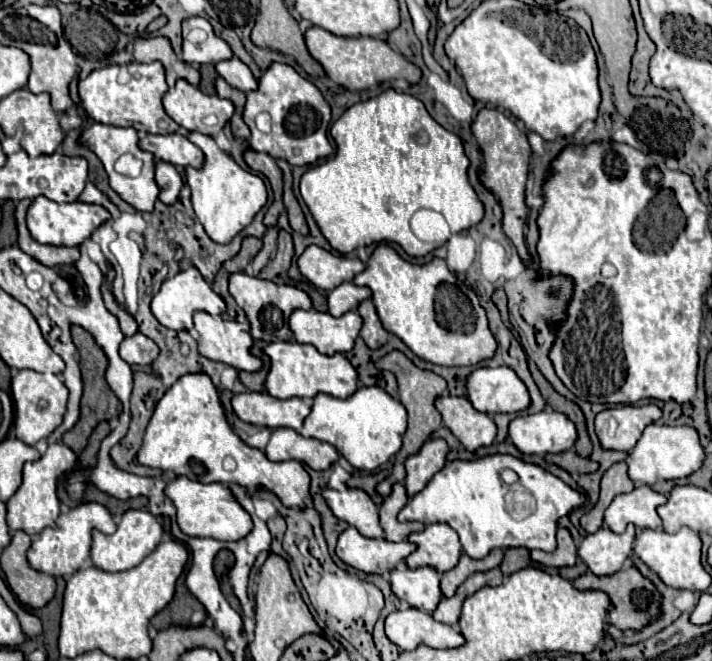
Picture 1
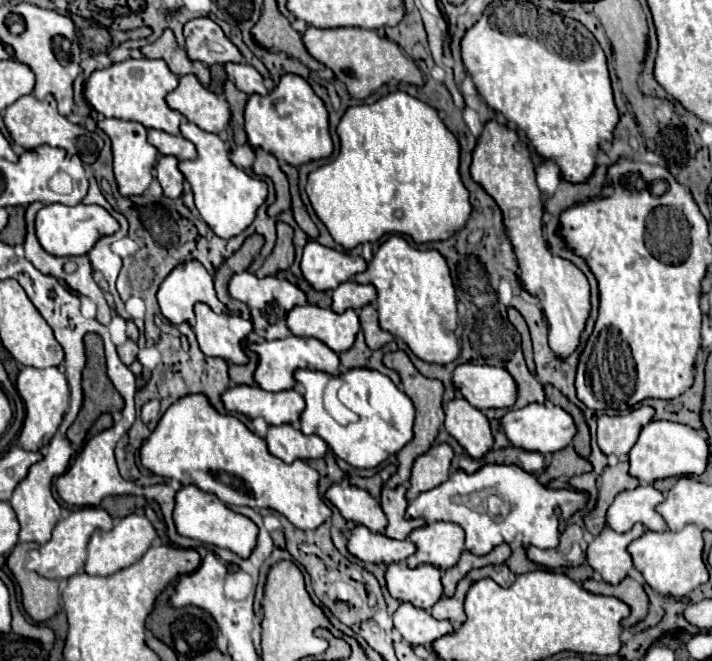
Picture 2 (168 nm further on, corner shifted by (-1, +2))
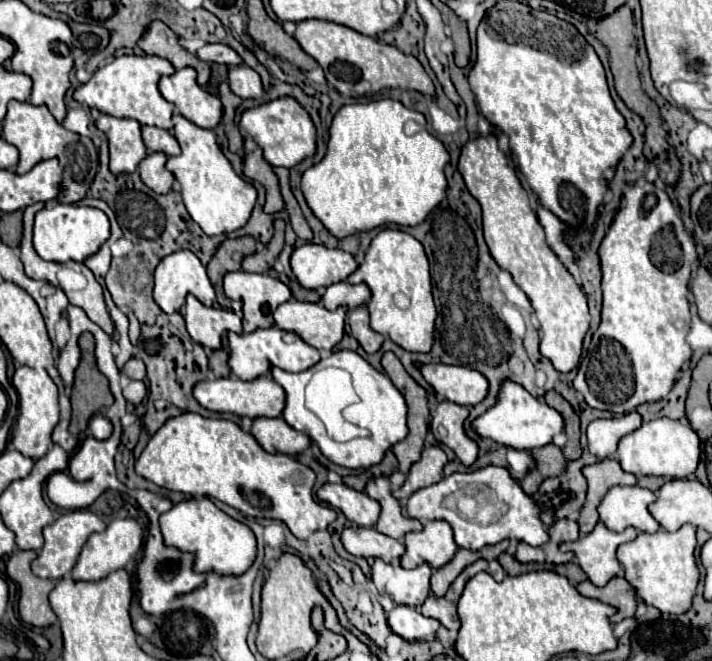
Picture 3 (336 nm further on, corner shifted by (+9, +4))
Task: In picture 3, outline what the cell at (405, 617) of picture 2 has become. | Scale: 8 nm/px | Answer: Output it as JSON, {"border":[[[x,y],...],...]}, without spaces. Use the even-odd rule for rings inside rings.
{"border":[[[396,606],[388,614],[388,624],[390,628],[400,634],[404,640],[430,640],[434,638],[440,622],[434,618],[422,616],[416,608],[412,606]]]}

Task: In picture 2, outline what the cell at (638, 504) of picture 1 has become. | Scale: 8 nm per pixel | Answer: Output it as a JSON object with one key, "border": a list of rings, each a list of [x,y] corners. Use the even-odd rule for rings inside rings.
{"border":[[[640,484],[634,490],[620,492],[612,506],[608,508],[606,522],[616,532],[628,532],[636,522],[642,522],[648,530],[664,532],[668,530],[664,518],[656,512],[656,506],[664,500],[662,492],[658,492],[650,484]]]}

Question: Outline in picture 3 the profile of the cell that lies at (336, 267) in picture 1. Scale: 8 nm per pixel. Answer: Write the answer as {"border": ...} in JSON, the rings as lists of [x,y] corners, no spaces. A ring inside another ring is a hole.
{"border":[[[310,242],[294,250],[290,256],[290,266],[298,282],[312,290],[342,282],[358,268],[352,254]]]}

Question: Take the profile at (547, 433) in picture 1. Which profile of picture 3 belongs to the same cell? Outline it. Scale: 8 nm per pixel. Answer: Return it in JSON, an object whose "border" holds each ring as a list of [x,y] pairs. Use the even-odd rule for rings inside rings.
{"border":[[[504,382],[498,402],[490,410],[486,410],[482,416],[478,416],[472,422],[472,426],[482,438],[492,438],[502,446],[532,452],[536,448],[550,444],[552,438],[564,430],[564,420],[558,410],[530,396],[522,386],[516,386],[516,382]]]}

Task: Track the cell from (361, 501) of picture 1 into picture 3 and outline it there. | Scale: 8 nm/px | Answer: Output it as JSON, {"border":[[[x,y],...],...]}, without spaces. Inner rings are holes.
{"border":[[[326,482],[322,488],[318,488],[316,496],[322,502],[330,504],[332,508],[342,510],[342,514],[350,522],[356,522],[358,526],[372,528],[378,522],[380,504],[374,498],[370,498],[366,492],[358,492],[346,484]]]}

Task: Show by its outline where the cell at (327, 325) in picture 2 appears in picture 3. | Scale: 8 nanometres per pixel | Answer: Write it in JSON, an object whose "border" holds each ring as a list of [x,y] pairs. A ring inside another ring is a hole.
{"border":[[[288,300],[276,308],[274,320],[280,330],[296,332],[304,342],[320,352],[332,352],[332,348],[344,336],[346,310],[326,310],[322,304]]]}

